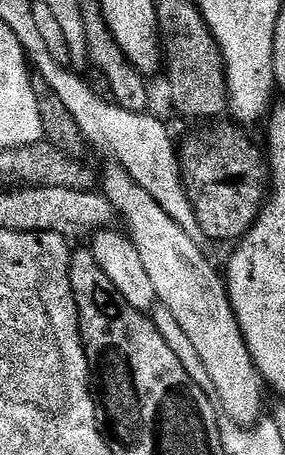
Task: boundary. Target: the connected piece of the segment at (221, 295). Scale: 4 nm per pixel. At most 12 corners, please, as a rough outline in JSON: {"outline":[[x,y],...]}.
{"outline":[[122,168],[101,192],[224,417],[265,388],[224,277]]}

